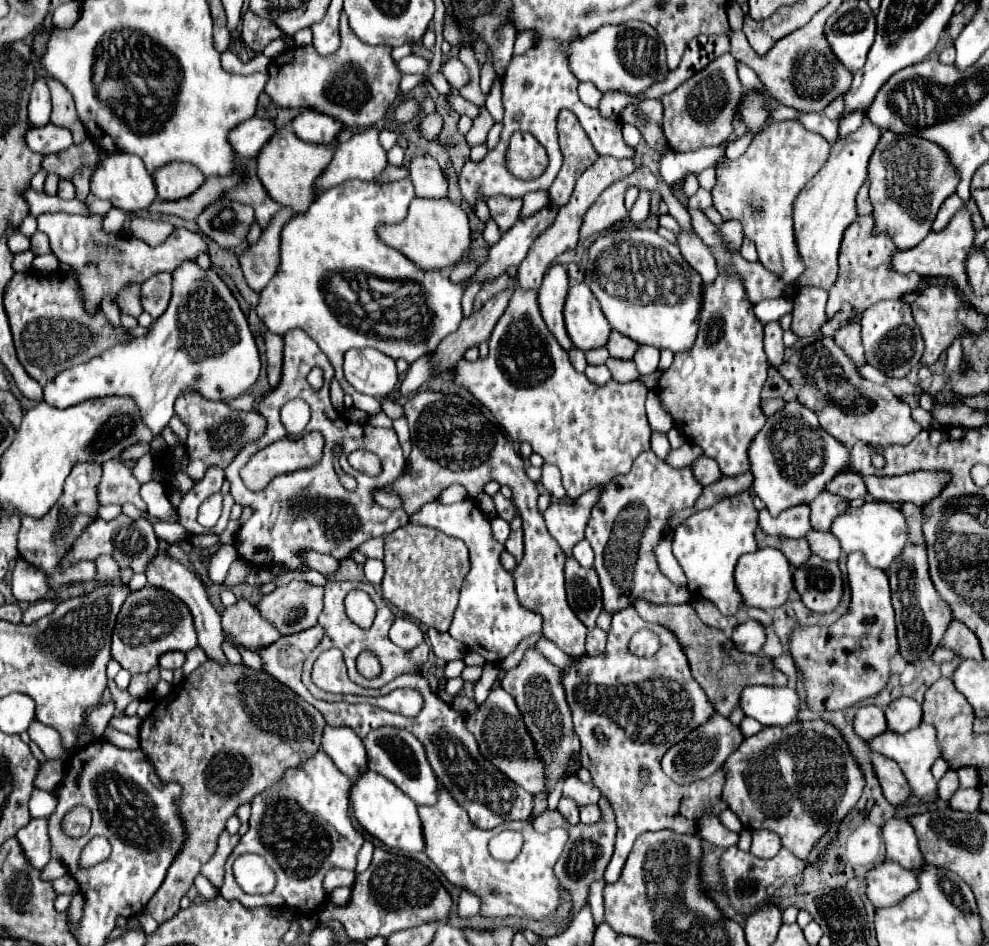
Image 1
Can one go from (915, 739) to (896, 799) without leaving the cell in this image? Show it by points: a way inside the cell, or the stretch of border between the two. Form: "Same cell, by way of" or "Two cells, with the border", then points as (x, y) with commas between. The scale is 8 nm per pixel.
Two cells, with the border (872, 752), (880, 753), (899, 764), (903, 775), (905, 775), (906, 780), (909, 782), (910, 790), (913, 792), (914, 797)

